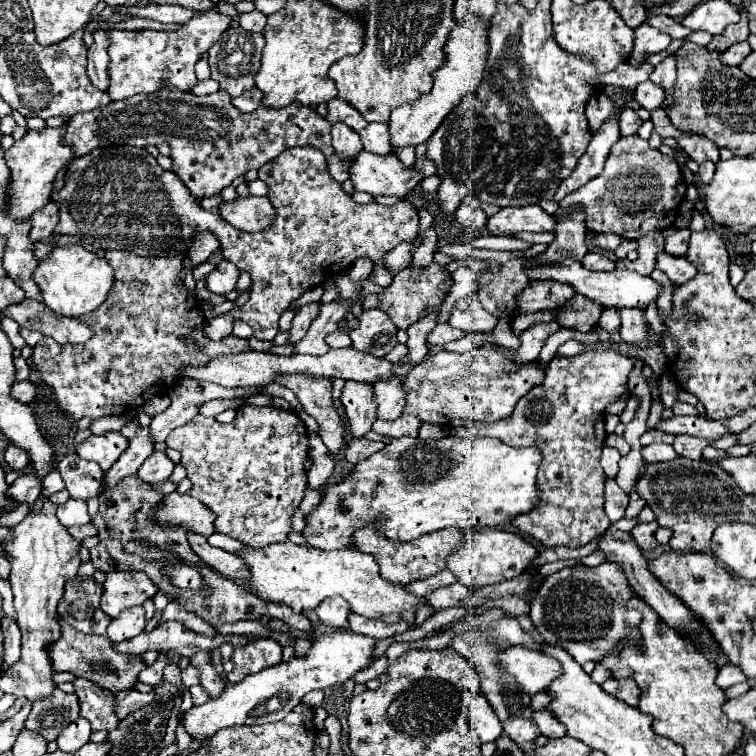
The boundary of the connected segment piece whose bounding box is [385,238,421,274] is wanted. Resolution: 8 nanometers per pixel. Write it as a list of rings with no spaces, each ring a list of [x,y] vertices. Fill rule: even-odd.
[[[417,238],[415,242],[401,242],[395,250],[391,250],[385,256],[385,266],[389,266],[395,274],[397,274],[397,270],[399,272],[405,270],[411,264],[411,258],[413,258],[419,244],[421,244],[421,238]]]

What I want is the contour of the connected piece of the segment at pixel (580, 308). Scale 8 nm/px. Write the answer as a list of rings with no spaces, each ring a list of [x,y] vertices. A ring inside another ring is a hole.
[[[575,294],[563,308],[557,308],[555,314],[555,322],[561,328],[571,328],[571,330],[581,330],[581,332],[589,332],[597,326],[599,316],[603,312],[603,306],[581,296]]]

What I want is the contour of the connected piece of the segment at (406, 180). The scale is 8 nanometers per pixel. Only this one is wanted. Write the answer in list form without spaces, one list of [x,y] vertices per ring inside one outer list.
[[[365,150],[355,158],[349,174],[351,174],[351,182],[353,182],[355,190],[369,192],[371,196],[383,194],[383,196],[399,196],[399,198],[403,198],[405,194],[415,190],[417,184],[423,180],[423,174],[415,166],[405,168],[395,154],[377,156],[377,154],[371,154],[371,152],[365,152]]]

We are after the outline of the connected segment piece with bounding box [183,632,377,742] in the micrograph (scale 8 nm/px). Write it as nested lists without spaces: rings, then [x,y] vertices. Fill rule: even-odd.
[[[355,632],[323,634],[313,640],[313,646],[303,658],[293,656],[289,662],[279,662],[277,666],[265,668],[237,684],[227,684],[217,698],[211,698],[207,704],[193,706],[191,710],[187,710],[183,714],[185,728],[193,738],[203,742],[207,736],[213,736],[221,728],[279,722],[289,714],[291,708],[295,708],[301,702],[301,698],[307,692],[343,684],[357,672],[365,670],[371,664],[375,642],[377,642],[375,638],[361,636]]]

